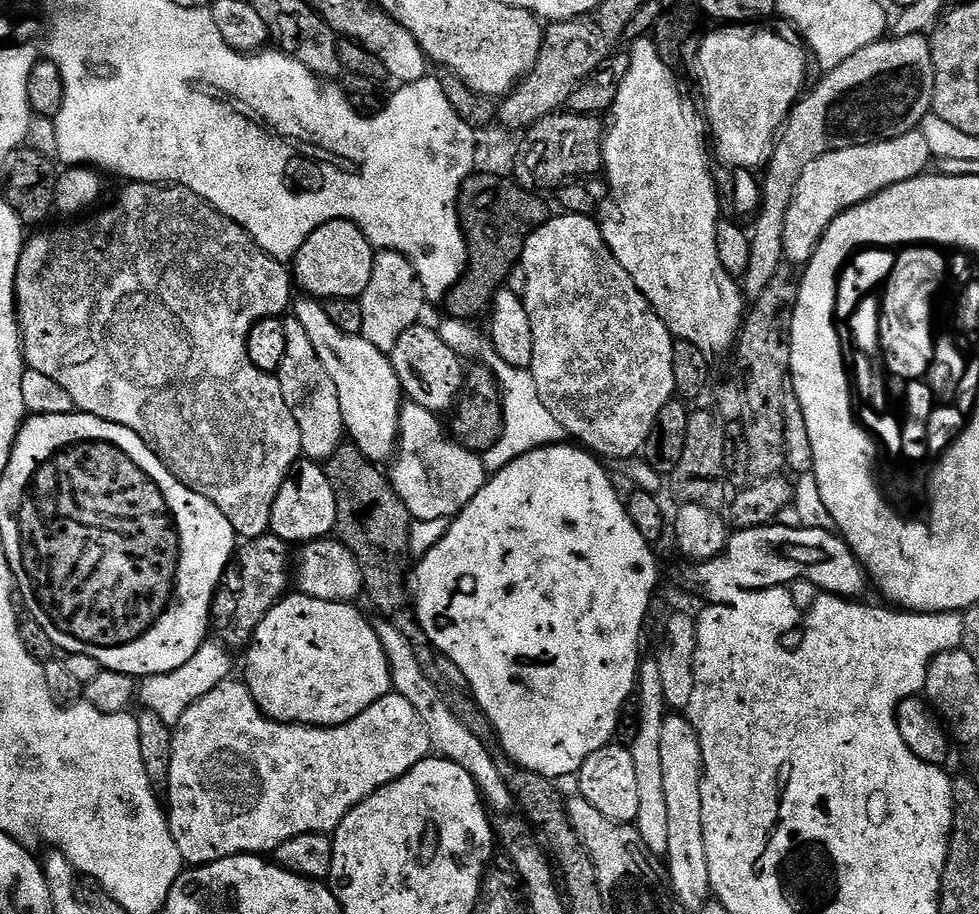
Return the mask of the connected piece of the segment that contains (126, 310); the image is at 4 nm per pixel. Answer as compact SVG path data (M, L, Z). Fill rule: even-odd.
M137 180L128 182L123 185L125 188L121 190L120 197L112 204L109 212L100 212L96 216L96 220L84 220L88 218L80 218L77 224L64 224L61 228L52 228L49 232L40 232L37 236L29 235L24 242L24 249L20 252L20 261L16 270L16 321L20 324L20 342L24 345L24 362L28 368L38 370L42 374L49 375L64 390L69 391L70 396L74 398L76 408L81 412L89 412L102 418L110 420L115 424L126 426L130 430L134 430L134 434L142 437L151 448L155 448L157 455L164 462L164 465L176 475L180 481L189 488L196 489L197 492L204 493L209 500L213 500L218 506L218 510L222 510L222 514L226 514L226 518L234 526L237 537L251 538L261 536L267 533L272 527L272 511L274 510L274 498L278 498L278 490L282 490L282 482L288 476L288 471L297 460L301 459L300 451L300 431L298 430L298 422L294 422L294 414L292 408L286 406L286 402L282 398L282 386L279 379L273 373L263 372L258 366L254 366L254 362L250 362L250 354L248 353L248 335L250 330L259 320L265 316L279 317L280 312L289 311L290 305L293 303L292 288L293 281L290 279L288 272L283 263L273 258L270 254L266 254L254 242L254 238L245 228L238 226L230 218L226 218L226 214L222 214L208 200L204 200L198 194L194 194L194 190L190 190L181 184L151 184L145 180Z

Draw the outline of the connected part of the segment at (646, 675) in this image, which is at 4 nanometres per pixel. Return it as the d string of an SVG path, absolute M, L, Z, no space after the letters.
M655 658L640 662L638 700L640 696L640 721L636 724L636 737L630 741L634 771L638 774L638 814L634 821L646 846L657 854L667 853L666 842L666 793L662 783L662 722L666 715L666 701L662 690L662 670L658 670Z

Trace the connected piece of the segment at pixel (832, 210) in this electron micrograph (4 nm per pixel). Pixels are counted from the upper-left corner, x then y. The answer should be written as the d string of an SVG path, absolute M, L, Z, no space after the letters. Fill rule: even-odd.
M915 131L897 140L869 144L867 148L832 152L829 156L818 158L818 162L806 166L802 178L798 178L794 198L786 210L785 261L792 266L807 265L828 227L839 216L866 203L880 192L887 192L889 188L925 175L929 171L928 160L932 159L932 151L930 146L926 146L926 138L919 131Z

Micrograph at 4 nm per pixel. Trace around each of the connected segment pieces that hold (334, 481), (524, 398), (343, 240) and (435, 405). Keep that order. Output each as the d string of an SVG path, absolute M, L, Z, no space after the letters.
M351 442L341 443L340 447L337 448L336 452L333 453L332 456L329 456L326 461L326 471L328 474L328 481L330 482L330 486L334 490L334 494L336 495L336 527L334 529L335 535L339 538L341 542L343 542L349 549L351 549L352 553L356 555L358 558L360 565L362 566L362 574L364 575L364 592L366 596L369 596L370 599L373 600L374 603L377 604L378 607L381 608L381 613L391 614L393 617L400 618L400 615L404 612L404 607L409 607L410 604L410 588L404 585L404 555L407 557L409 555L410 549L408 543L410 542L410 530L412 529L412 525L414 523L414 517L411 512L408 511L407 506L402 502L402 498L398 493L394 490L394 486L392 485L391 479L387 475L384 476L379 472L377 465L373 463L371 460L367 460L366 457L363 456L360 451L356 449L356 445Z
M501 363L499 367L495 369L495 374L504 397L504 429L498 442L483 449L484 466L488 470L504 468L514 458L536 447L559 441L562 436L562 425L541 398L531 371L527 368L514 368L506 363Z
M331 220L322 226L315 228L302 242L294 261L294 280L297 285L305 288L307 295L312 298L319 298L321 301L330 298L350 298L355 300L370 286L370 274L374 270L376 252L372 244L366 238L364 231L353 224L350 220Z
M424 322L410 326L408 330L403 331L402 338L398 338L390 359L400 375L403 395L411 403L431 412L444 414L444 411L447 413L460 399L466 375L465 361L460 353L441 338L435 327L427 328Z

